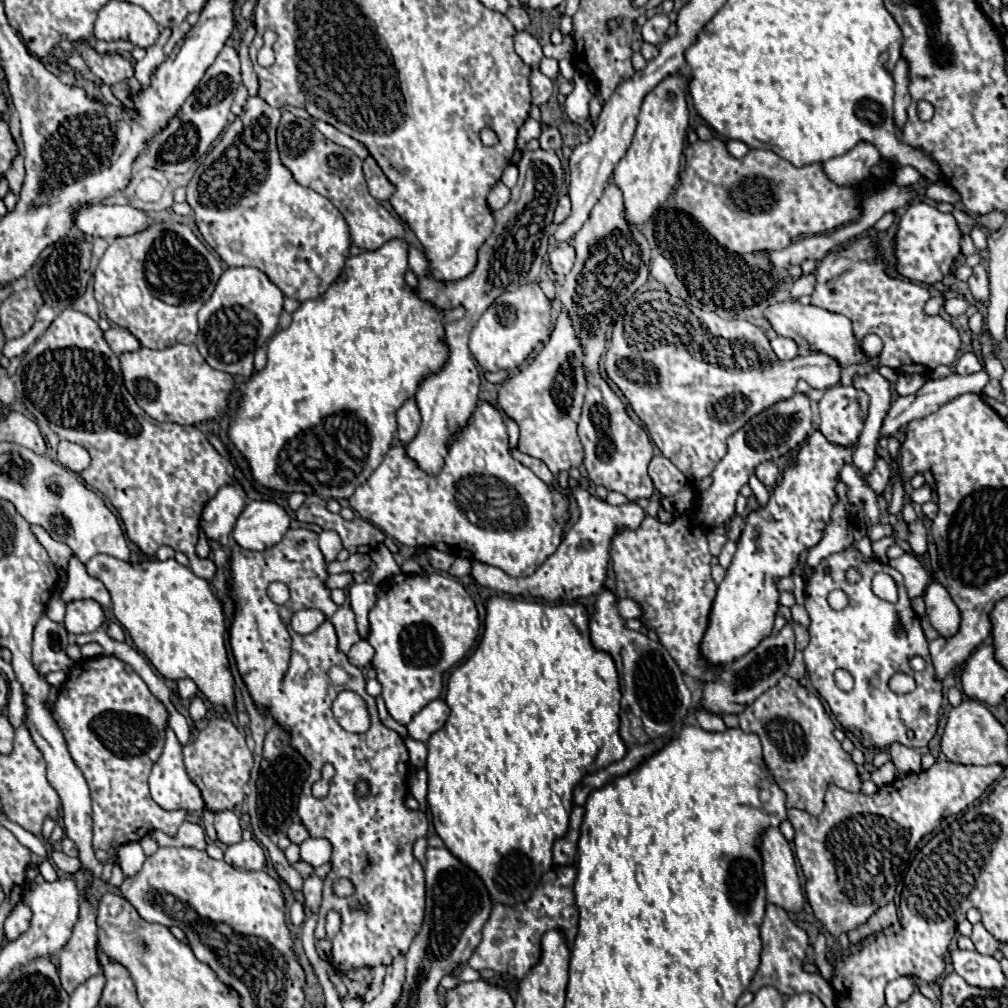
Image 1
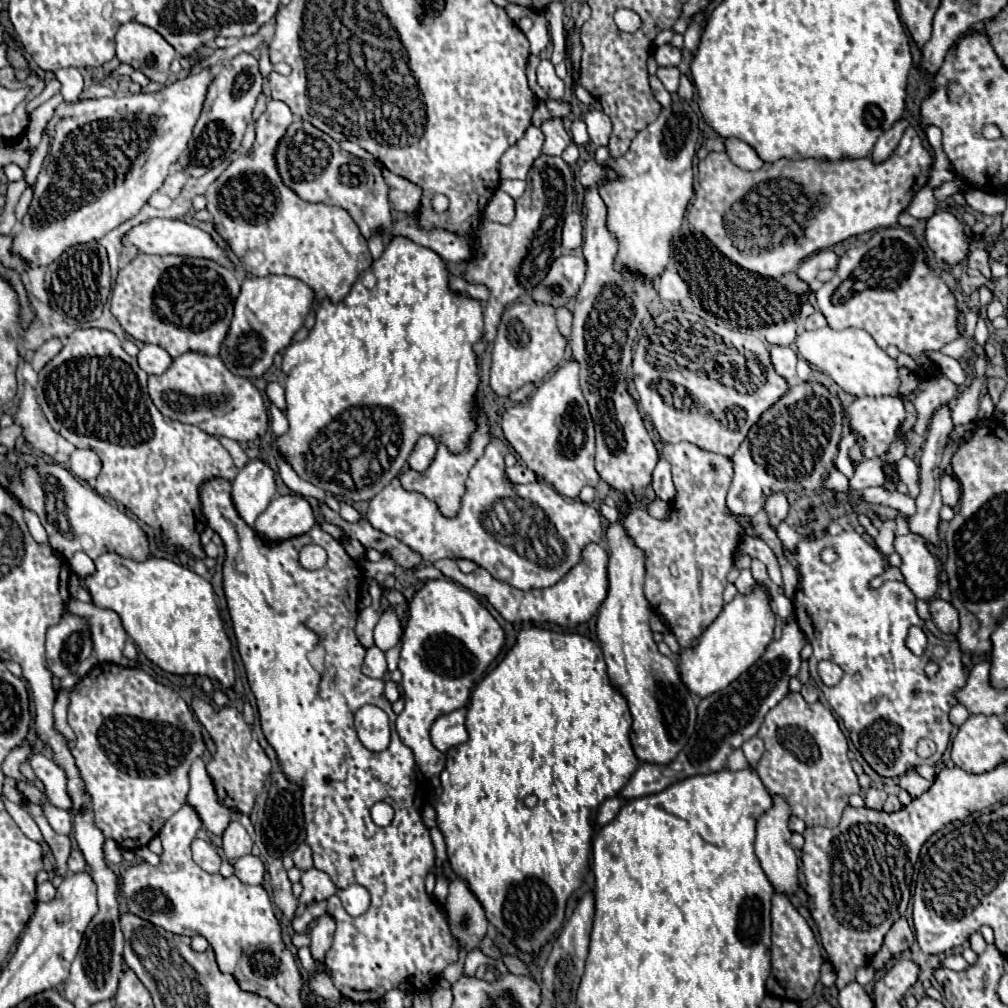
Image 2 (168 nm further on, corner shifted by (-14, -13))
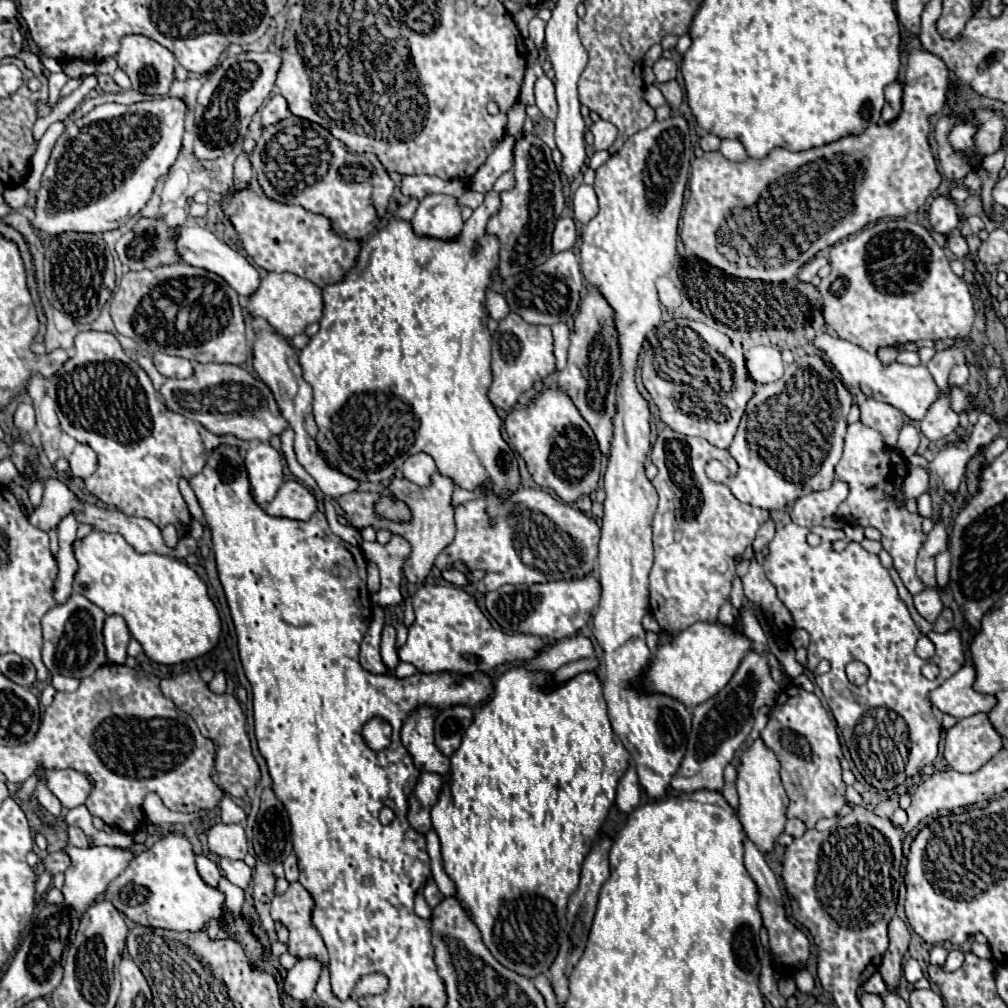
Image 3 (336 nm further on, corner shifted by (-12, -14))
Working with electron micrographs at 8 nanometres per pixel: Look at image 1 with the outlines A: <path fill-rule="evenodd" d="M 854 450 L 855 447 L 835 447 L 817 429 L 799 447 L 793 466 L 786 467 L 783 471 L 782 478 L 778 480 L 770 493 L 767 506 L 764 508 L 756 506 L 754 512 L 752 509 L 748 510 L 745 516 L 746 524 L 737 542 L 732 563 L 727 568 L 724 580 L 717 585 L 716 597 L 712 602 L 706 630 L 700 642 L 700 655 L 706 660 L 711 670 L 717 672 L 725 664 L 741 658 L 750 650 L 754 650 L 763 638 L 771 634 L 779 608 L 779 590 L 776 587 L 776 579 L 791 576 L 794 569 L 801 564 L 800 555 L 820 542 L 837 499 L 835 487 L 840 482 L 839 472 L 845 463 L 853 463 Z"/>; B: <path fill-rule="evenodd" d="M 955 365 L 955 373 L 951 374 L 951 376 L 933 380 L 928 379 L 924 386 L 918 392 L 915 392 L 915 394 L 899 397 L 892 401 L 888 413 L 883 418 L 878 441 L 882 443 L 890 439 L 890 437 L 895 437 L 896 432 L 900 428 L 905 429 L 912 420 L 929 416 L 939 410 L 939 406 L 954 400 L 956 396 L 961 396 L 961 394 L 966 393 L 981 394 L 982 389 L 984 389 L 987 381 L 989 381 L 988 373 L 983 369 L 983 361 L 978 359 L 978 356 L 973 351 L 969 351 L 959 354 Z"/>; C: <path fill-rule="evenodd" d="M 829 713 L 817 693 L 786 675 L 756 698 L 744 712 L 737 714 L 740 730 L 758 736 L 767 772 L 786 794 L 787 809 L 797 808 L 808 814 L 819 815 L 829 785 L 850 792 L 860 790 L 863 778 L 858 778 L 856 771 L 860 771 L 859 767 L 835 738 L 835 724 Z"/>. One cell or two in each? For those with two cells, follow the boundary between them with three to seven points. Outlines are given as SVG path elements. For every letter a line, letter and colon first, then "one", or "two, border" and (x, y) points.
A: one
B: two, border (982, 369), (969, 375), (955, 373)
C: one

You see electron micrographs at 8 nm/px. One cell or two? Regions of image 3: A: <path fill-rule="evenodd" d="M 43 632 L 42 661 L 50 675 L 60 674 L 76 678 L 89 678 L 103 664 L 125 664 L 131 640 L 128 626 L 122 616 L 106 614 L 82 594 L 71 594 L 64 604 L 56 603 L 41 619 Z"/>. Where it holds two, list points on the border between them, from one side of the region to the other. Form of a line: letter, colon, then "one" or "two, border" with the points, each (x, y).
A: two, border (106, 617), (102, 627), (102, 635), (107, 662)

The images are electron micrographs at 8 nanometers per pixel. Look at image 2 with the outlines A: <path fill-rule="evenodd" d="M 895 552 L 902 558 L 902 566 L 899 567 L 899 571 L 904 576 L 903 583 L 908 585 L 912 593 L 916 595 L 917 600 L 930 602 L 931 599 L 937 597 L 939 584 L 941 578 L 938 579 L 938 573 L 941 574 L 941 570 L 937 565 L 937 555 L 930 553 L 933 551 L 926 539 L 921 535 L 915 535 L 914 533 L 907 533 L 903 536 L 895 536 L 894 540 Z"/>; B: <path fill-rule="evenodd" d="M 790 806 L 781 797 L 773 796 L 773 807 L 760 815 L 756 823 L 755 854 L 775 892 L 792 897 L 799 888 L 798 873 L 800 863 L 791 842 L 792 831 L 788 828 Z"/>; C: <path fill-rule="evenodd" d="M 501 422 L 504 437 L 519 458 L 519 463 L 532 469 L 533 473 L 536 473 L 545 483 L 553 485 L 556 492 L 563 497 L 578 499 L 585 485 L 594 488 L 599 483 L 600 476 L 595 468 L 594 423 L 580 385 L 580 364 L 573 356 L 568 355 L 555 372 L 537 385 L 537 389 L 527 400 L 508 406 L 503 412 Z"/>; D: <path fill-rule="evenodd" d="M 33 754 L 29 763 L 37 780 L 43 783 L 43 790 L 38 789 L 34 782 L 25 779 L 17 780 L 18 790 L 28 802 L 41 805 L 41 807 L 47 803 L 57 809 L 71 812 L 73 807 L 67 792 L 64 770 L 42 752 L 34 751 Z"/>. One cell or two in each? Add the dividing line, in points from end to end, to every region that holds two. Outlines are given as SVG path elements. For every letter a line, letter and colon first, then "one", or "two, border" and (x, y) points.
A: one
B: one
C: one
D: one

